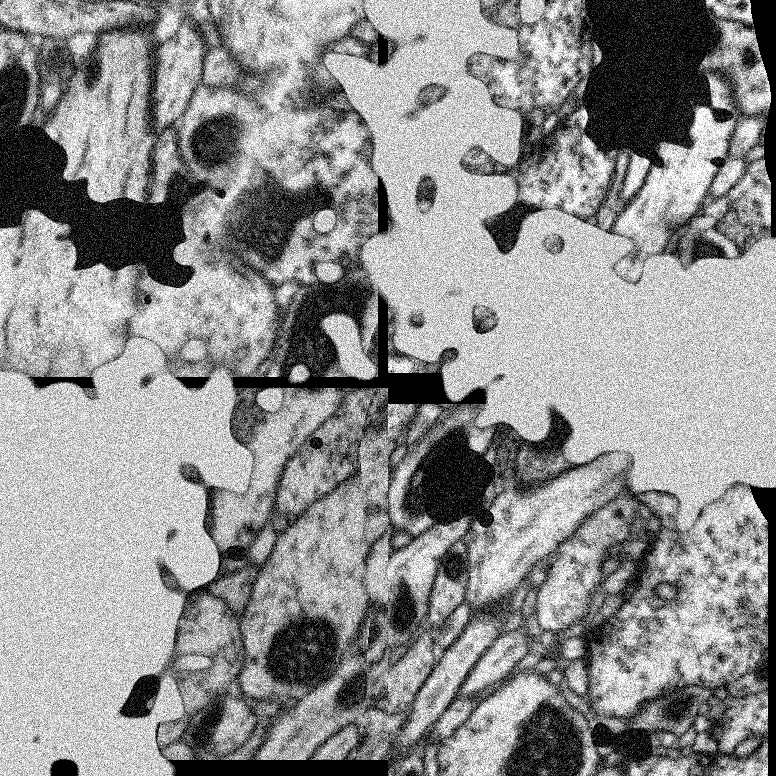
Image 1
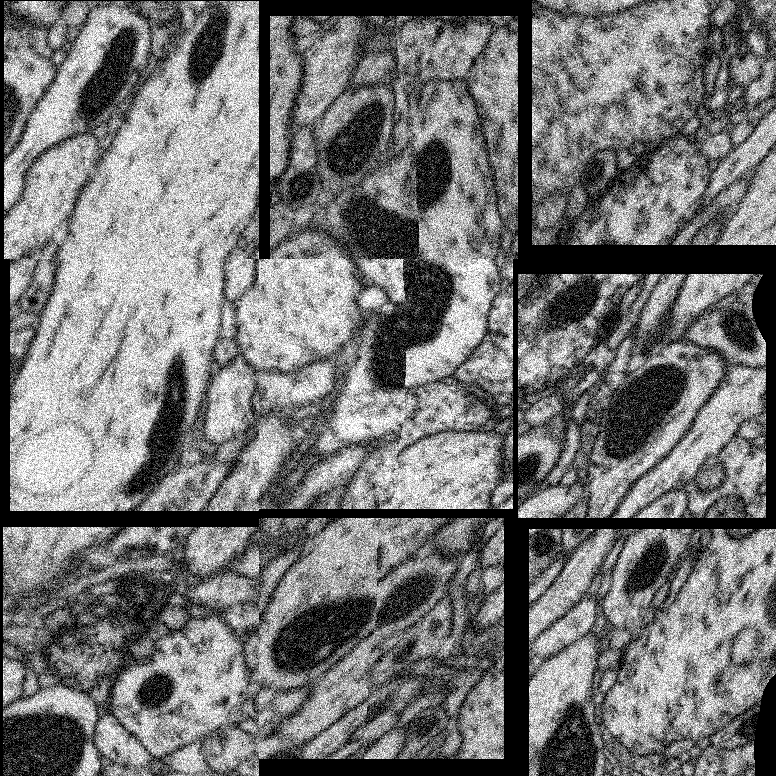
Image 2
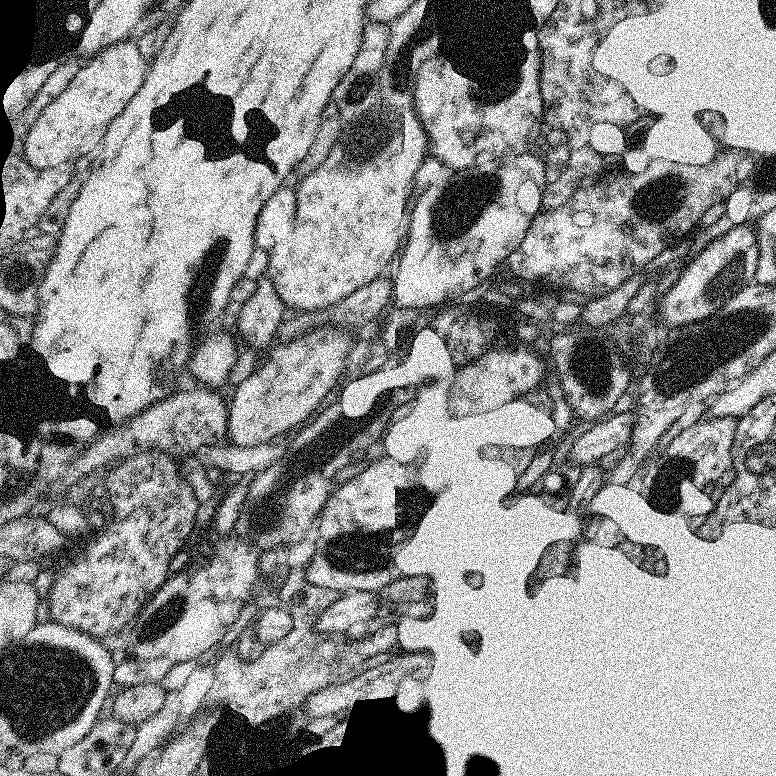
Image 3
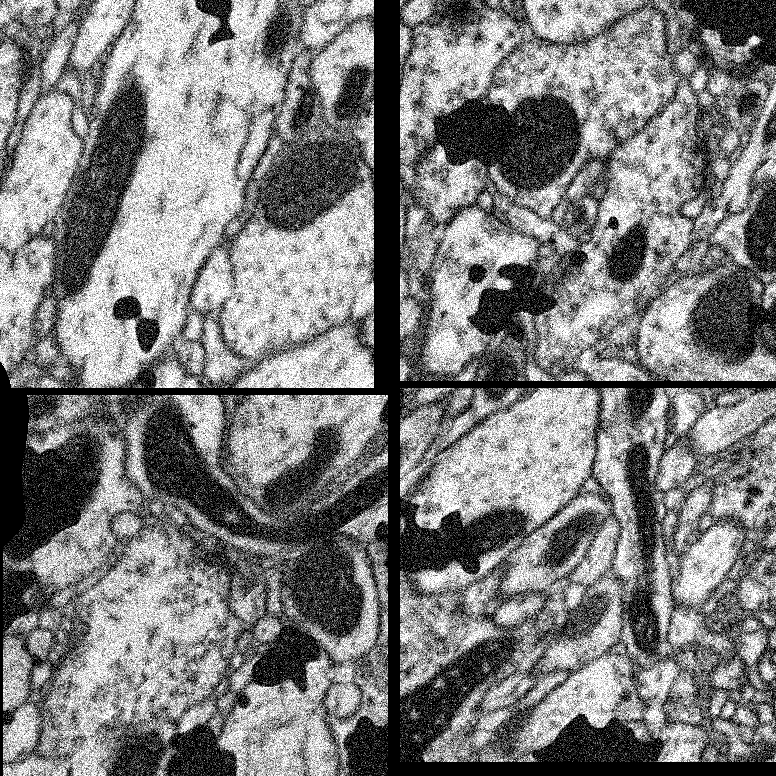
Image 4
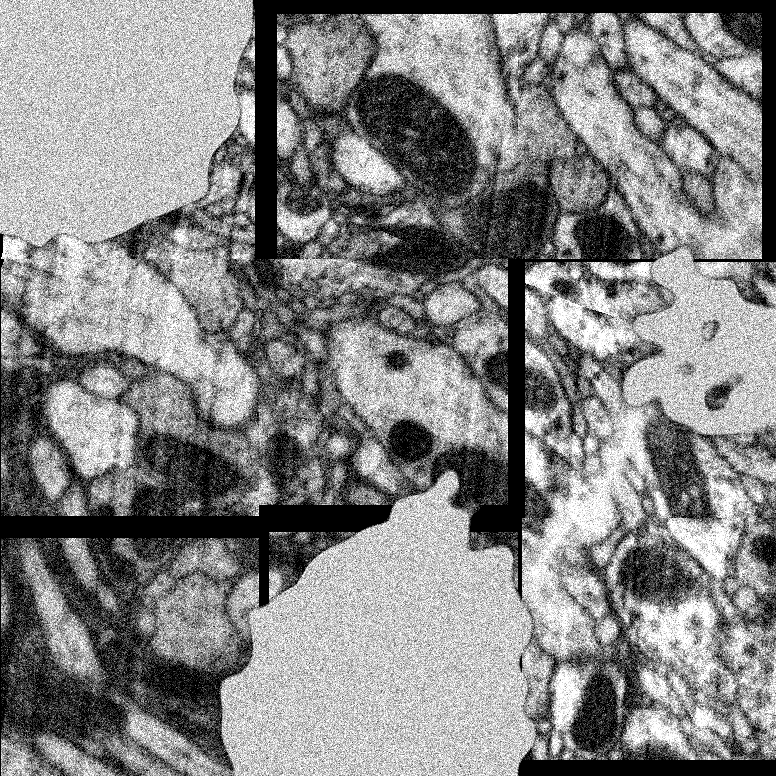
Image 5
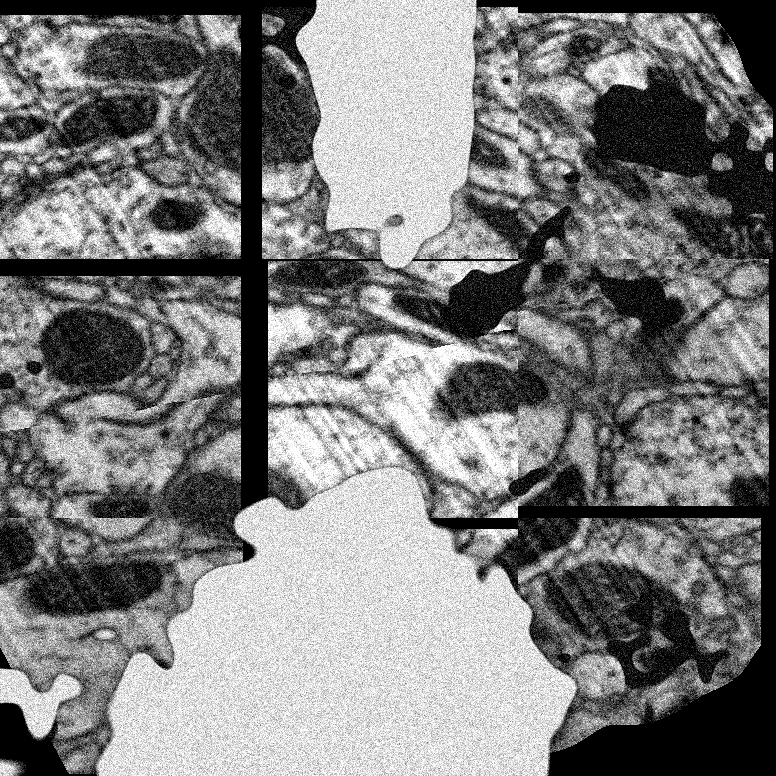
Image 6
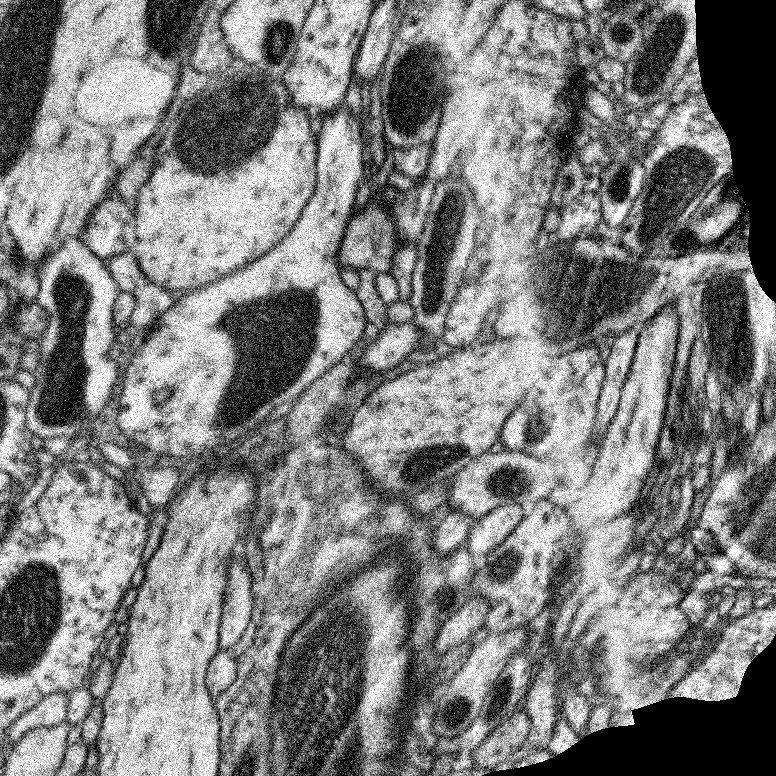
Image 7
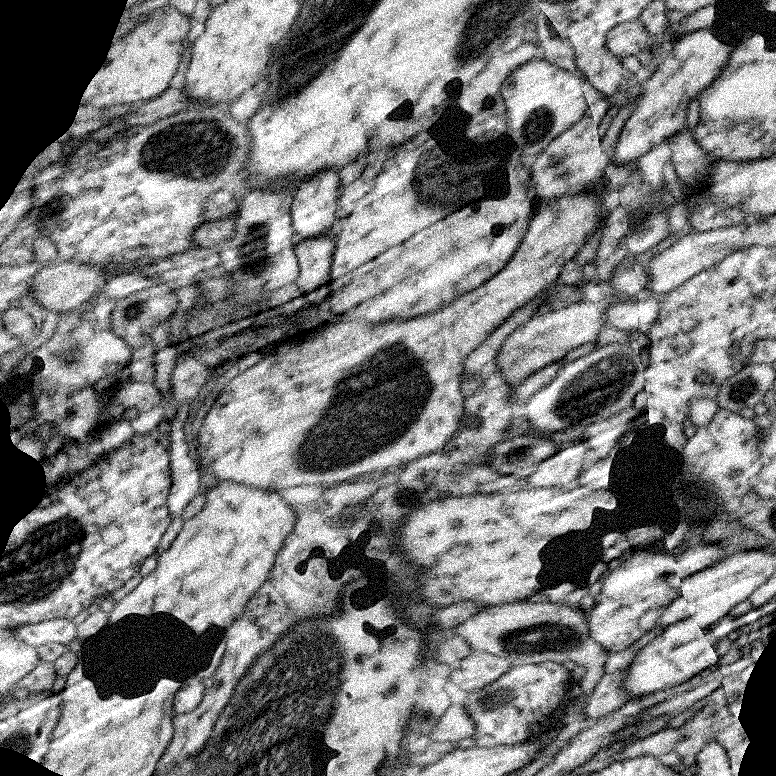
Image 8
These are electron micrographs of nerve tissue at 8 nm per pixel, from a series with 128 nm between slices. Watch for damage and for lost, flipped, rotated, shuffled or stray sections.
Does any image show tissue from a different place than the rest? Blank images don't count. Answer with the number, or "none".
5

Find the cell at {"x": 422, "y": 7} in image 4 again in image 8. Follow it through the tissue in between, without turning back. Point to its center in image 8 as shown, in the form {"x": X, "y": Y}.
{"x": 631, "y": 38}

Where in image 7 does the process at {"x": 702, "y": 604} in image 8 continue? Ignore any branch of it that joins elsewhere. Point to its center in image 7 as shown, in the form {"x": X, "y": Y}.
{"x": 617, "y": 482}

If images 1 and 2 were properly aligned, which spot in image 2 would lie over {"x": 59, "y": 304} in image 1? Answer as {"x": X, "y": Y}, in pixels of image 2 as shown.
{"x": 164, "y": 240}

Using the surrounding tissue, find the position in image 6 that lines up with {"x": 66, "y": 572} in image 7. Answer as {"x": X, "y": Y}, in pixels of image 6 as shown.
{"x": 716, "y": 470}

